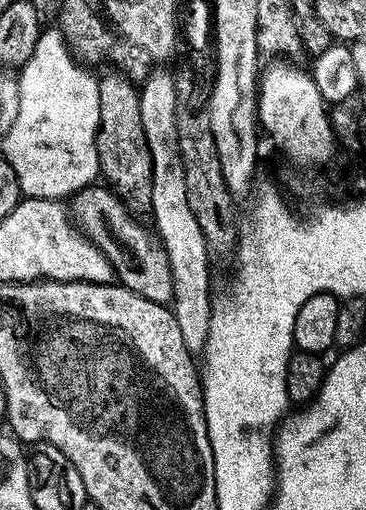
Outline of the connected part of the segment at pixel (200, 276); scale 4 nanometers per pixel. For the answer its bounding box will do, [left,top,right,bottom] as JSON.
[140,69,213,353]

